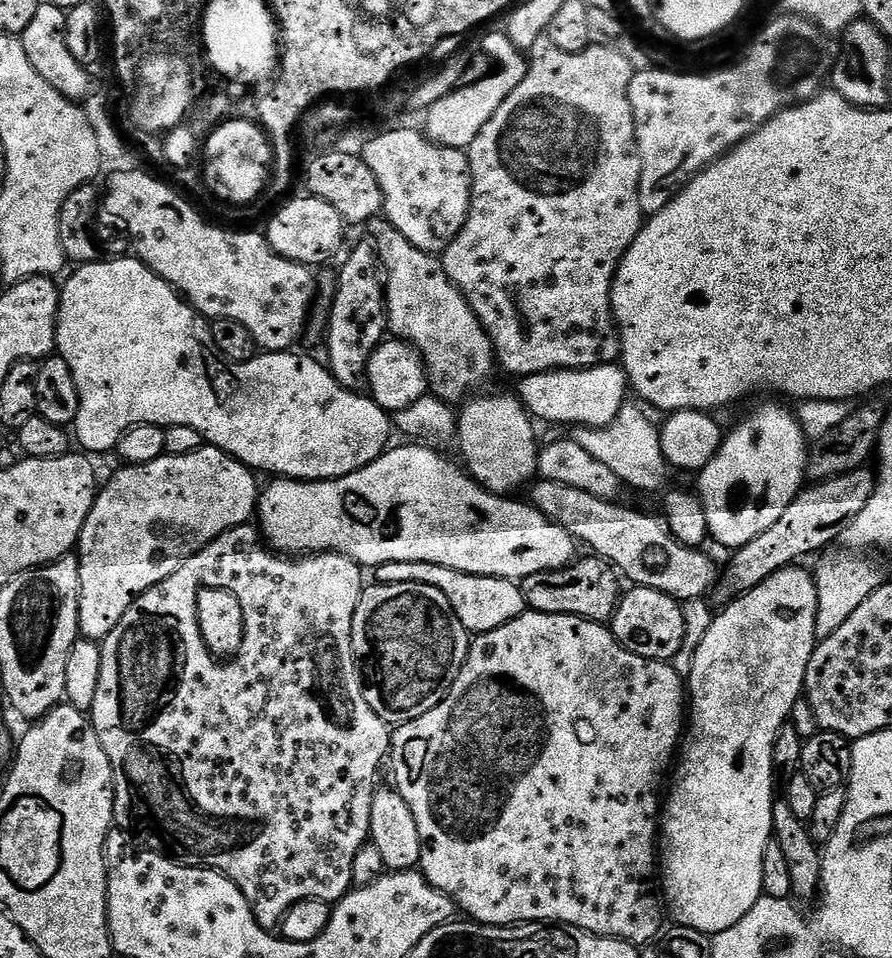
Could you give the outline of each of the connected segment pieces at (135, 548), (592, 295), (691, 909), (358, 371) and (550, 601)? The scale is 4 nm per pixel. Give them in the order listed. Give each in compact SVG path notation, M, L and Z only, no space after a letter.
M200 446L197 452L184 452L181 456L165 454L154 462L130 464L120 472L111 473L112 481L99 489L92 503L78 545L82 578L78 606L81 637L103 642L143 592L170 578L193 552L200 552L226 530L249 523L258 508L255 478L253 469L211 446Z
M545 34L534 42L530 50L528 76L520 83L518 90L498 106L498 114L482 126L474 142L466 150L468 168L472 172L472 201L462 230L442 253L444 273L450 282L466 298L474 310L480 325L487 330L492 339L492 350L496 354L499 367L505 368L515 378L533 376L543 372L555 372L570 368L593 368L599 364L616 364L621 359L620 329L612 314L612 283L618 266L630 250L634 238L642 227L642 213L638 194L642 158L634 130L634 114L630 110L630 82L634 71L624 52L617 47L589 46L581 52L558 50L554 42Z
M804 566L778 570L766 582L717 611L694 654L693 669L686 679L690 723L662 804L662 819L658 824L658 876L661 881L664 879L662 900L667 911L668 908L672 911L676 919L673 921L679 927L705 932L710 938L722 930L730 930L734 922L742 922L764 895L762 854L766 854L768 841L774 836L774 742L780 727L789 723L794 702L802 698L808 663L818 643L816 577L809 569L807 572L800 567Z
M356 244L344 265L335 273L336 293L332 306L327 309L326 340L328 338L328 360L326 367L332 377L344 388L360 390L368 379L370 354L386 339L388 309L386 307L386 284L382 279L382 265L376 254L376 245Z
M595 554L588 557L577 558L567 568L558 570L546 570L538 574L530 574L525 580L519 581L520 589L524 595L525 605L533 612L545 612L546 614L562 614L563 616L580 616L584 620L595 620L597 622L611 621L617 606L620 604L622 595L622 577L615 568L606 560L600 559Z

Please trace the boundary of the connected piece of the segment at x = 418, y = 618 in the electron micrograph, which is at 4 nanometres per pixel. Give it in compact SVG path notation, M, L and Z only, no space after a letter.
M373 583L371 586L365 587L364 591L360 593L360 601L354 610L354 622L352 623L352 652L356 656L356 663L364 681L364 697L366 702L370 702L370 710L374 710L374 714L378 714L378 718L382 718L390 726L399 726L414 718L422 718L422 714L430 714L430 710L434 710L434 706L441 704L447 698L454 678L458 678L458 674L466 662L469 647L470 633L464 629L462 622L458 622L458 614L454 614L446 594L442 594L442 590L438 590L434 586Z

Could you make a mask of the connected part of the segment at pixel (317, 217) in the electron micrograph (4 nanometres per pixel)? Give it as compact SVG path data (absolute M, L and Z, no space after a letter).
M317 196L295 197L289 200L289 204L282 205L273 214L272 221L268 224L268 245L276 251L277 256L299 264L317 266L316 264L326 263L344 244L344 220L338 210L330 206L330 202L322 202L322 198Z

